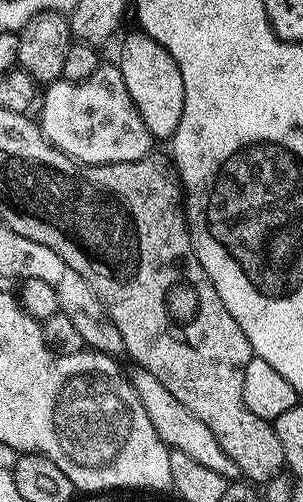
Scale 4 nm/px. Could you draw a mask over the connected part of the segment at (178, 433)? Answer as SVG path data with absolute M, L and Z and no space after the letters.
M136 371L136 374L134 372L131 374L130 380L136 389L138 399L142 399L142 407L146 407L146 415L150 415L150 423L154 423L154 431L158 431L158 435L164 440L169 450L186 451L186 455L190 455L190 459L204 464L213 471L218 471L218 475L222 475L230 483L240 477L238 463L234 463L234 459L230 459L230 455L226 455L226 451L222 451L222 443L218 443L218 439L214 439L210 427L206 427L206 423L202 423L202 419L198 419L198 415L194 415L186 407L182 407L182 403L178 403L178 399L174 399L174 395L170 395L170 391L166 391L166 387L162 387L162 383L158 383L158 379L154 379L154 375Z

